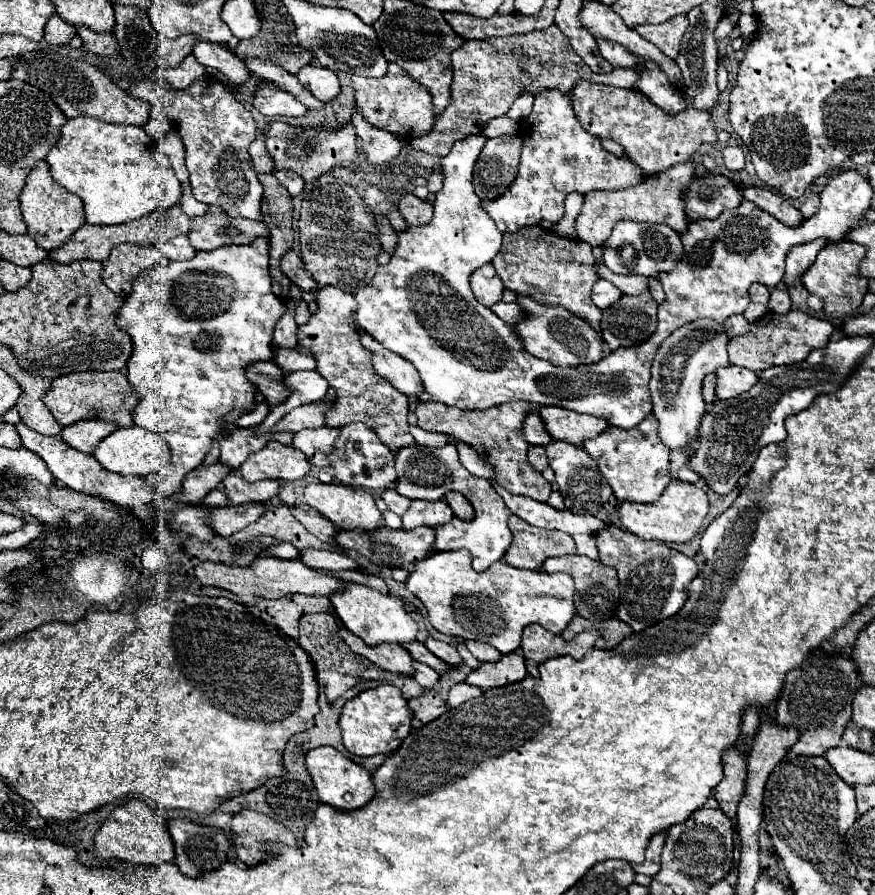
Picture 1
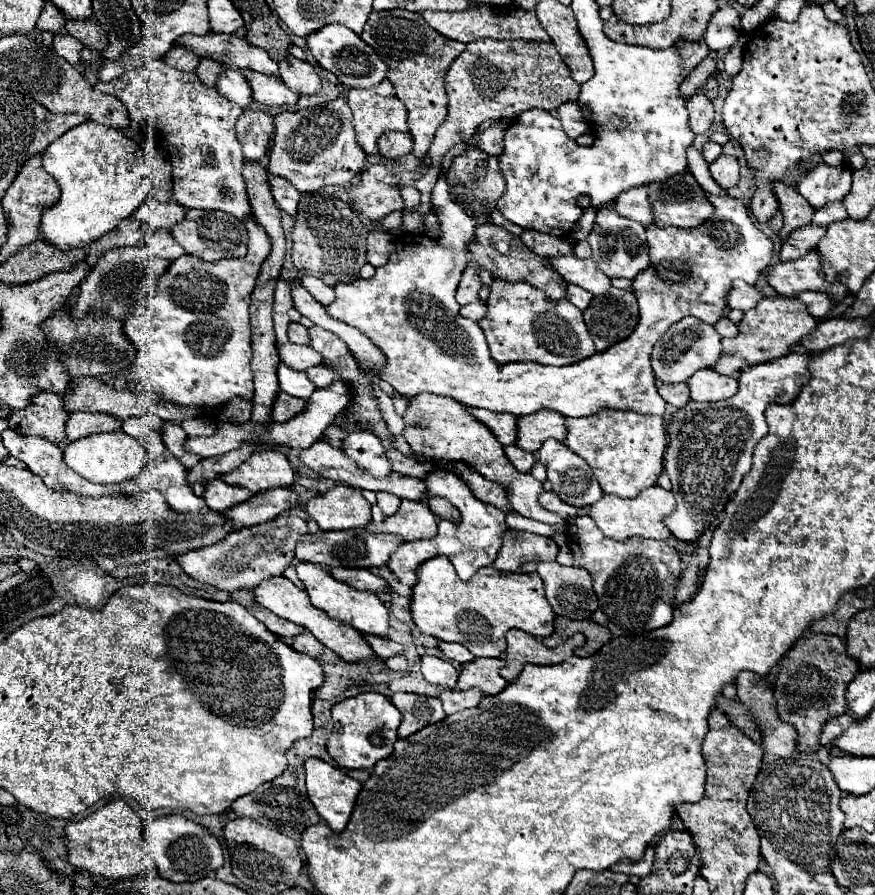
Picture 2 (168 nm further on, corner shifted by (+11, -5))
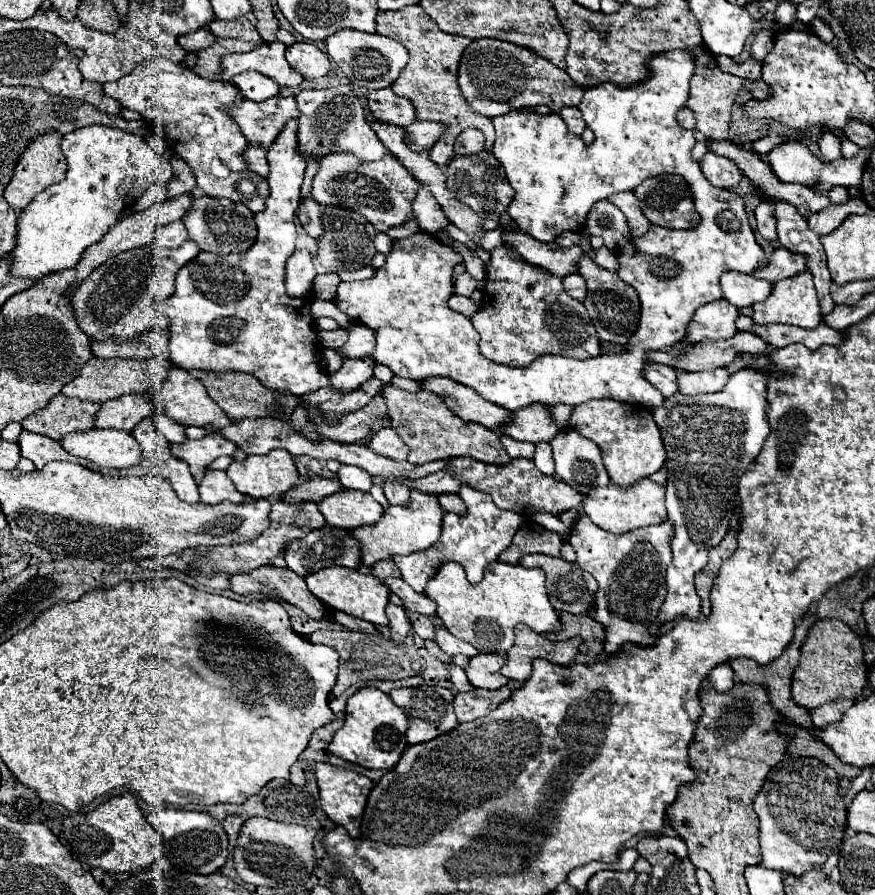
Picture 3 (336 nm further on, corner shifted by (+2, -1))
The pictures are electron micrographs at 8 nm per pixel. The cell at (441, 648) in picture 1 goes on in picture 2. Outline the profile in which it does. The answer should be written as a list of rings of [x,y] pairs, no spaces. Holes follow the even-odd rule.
[[[421,656],[421,672],[425,676],[425,680],[435,682],[435,684],[445,684],[449,688],[457,688],[457,668],[445,660],[445,658],[437,658],[437,656]]]

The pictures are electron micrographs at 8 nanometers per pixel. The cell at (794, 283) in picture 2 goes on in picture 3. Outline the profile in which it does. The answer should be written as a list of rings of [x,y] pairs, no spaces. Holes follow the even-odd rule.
[[[778,246],[772,254],[772,258],[768,260],[766,266],[760,266],[754,274],[758,278],[764,278],[768,282],[778,282],[784,278],[790,278],[794,274],[800,274],[806,270],[806,260],[800,254],[794,254],[782,246]]]

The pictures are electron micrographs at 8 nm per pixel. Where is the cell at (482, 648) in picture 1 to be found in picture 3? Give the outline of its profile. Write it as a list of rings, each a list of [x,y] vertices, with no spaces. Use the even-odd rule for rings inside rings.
[[[438,626],[438,628],[436,628],[436,638],[434,638],[434,642],[440,646],[442,652],[446,652],[446,654],[450,654],[450,656],[466,656],[466,658],[472,658],[472,656],[478,654],[478,650],[476,650],[470,642],[456,638],[454,634],[448,632],[446,626]]]

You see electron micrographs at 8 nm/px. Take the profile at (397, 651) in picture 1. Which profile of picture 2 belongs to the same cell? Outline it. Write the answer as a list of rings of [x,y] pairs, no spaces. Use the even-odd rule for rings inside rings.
[[[285,576],[267,578],[253,592],[255,592],[255,600],[259,604],[263,604],[265,608],[269,608],[277,616],[283,616],[283,618],[287,618],[287,620],[291,620],[295,624],[301,624],[303,628],[311,630],[313,636],[321,644],[325,644],[327,648],[331,648],[333,652],[337,652],[345,662],[361,662],[361,660],[375,658],[373,650],[369,648],[369,644],[365,644],[365,636],[361,636],[357,630],[353,630],[353,628],[349,628],[345,624],[337,624],[335,620],[329,620],[329,616],[325,616],[325,612],[321,612],[319,608],[313,608],[313,604],[309,604],[309,596],[307,596],[305,590],[299,590]]]

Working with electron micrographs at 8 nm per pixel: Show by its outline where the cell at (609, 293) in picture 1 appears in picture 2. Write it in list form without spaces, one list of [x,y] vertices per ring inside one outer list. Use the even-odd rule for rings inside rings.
[[[569,284],[567,286],[567,300],[571,304],[575,304],[579,310],[585,310],[589,306],[589,300],[593,300],[593,294],[581,286],[575,286],[575,284]]]

